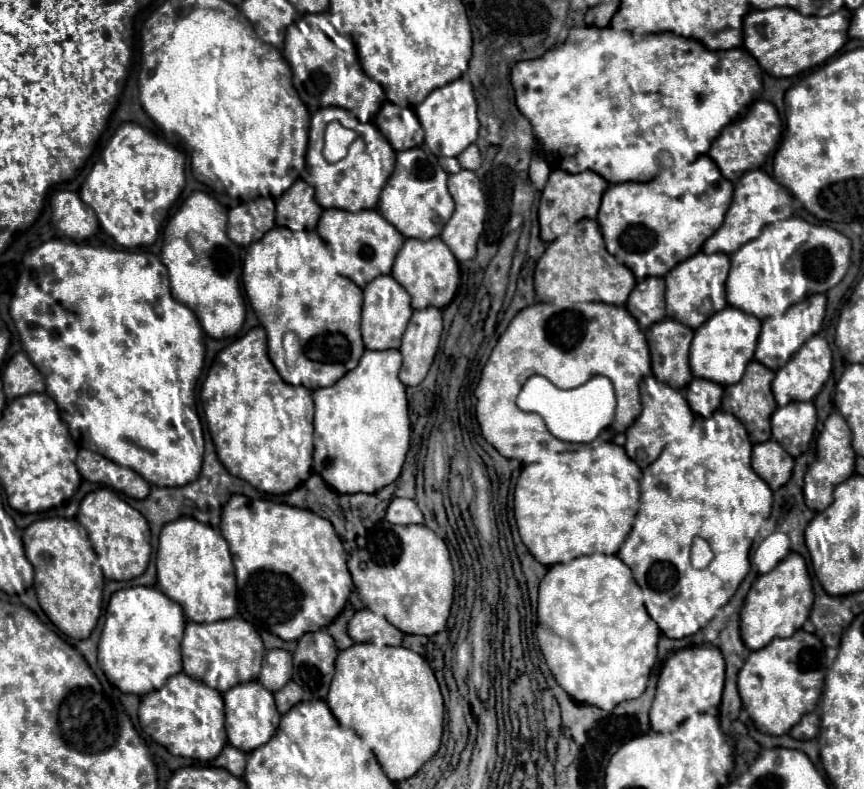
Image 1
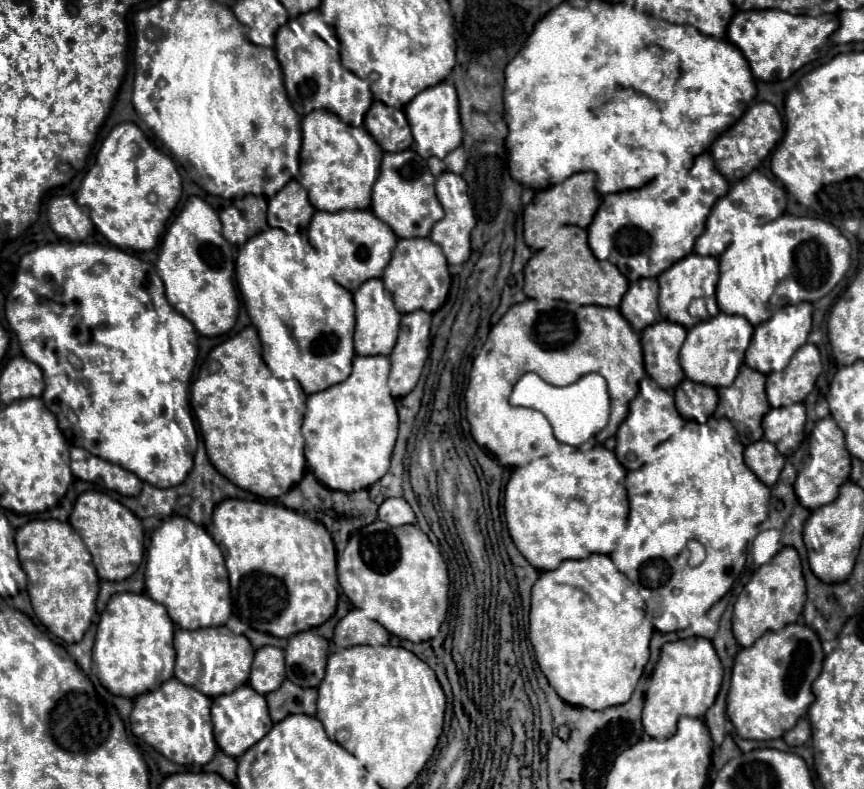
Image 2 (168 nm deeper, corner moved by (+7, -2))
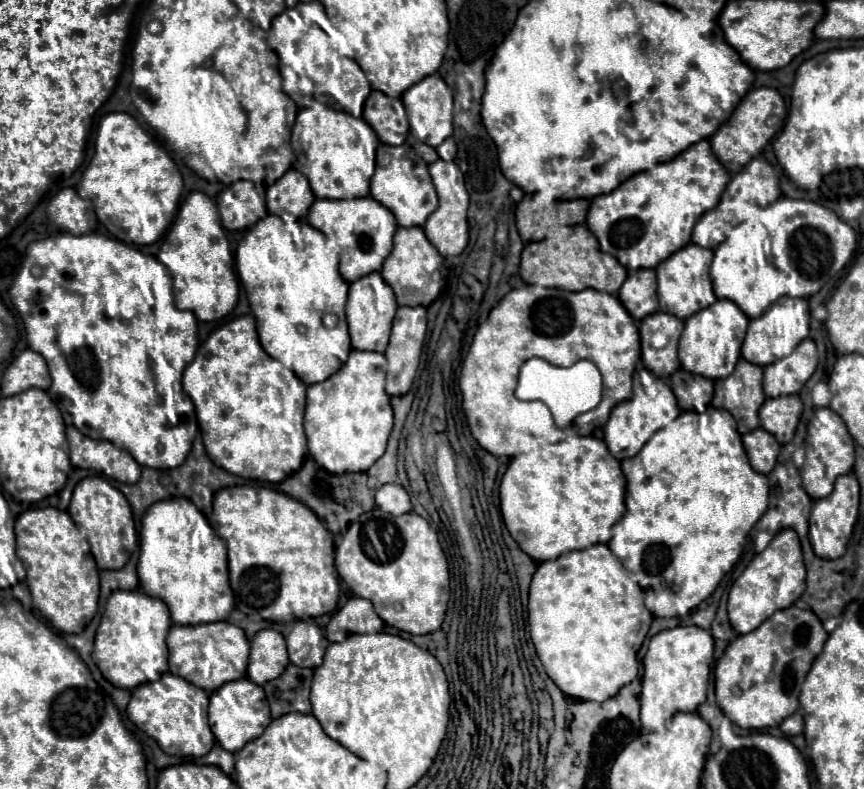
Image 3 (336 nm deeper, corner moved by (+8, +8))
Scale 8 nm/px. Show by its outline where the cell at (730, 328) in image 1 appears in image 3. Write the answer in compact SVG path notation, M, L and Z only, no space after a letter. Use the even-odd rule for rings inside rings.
M727 299L715 301L707 309L701 309L699 313L691 315L685 321L685 329L683 329L681 341L679 341L681 367L687 369L689 373L697 373L707 379L729 377L735 369L735 363L739 361L741 343L743 343L747 325L749 325L747 315L733 301L727 301Z

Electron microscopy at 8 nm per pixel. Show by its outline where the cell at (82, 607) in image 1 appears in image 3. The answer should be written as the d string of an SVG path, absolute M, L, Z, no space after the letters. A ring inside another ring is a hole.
M55 507L29 509L15 521L17 557L26 569L33 607L63 633L81 633L97 613L99 569L91 557L87 531L81 529L67 511Z

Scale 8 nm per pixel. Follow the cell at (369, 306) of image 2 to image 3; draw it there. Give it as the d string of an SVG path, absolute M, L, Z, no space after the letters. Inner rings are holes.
M377 271L351 283L345 313L347 313L349 337L351 337L353 349L383 353L387 349L387 341L389 341L389 333L391 333L391 321L395 317L395 311L397 311L395 295L391 293L391 287L383 281L383 277Z

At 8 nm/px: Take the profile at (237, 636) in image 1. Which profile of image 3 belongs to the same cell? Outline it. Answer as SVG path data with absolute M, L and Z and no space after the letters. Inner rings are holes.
M219 621L219 623L203 623L203 625L173 625L167 635L169 647L169 671L179 675L193 685L201 687L205 693L213 693L227 681L237 681L245 677L247 657L249 657L249 641L237 625Z

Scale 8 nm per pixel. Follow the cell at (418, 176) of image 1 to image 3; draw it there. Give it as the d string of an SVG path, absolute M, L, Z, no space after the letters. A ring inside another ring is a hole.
M407 143L399 147L379 145L377 167L371 177L371 197L375 197L375 201L379 201L381 205L387 205L387 209L395 213L395 219L401 227L411 227L411 225L421 227L437 205L437 193L431 175L427 171L427 163Z

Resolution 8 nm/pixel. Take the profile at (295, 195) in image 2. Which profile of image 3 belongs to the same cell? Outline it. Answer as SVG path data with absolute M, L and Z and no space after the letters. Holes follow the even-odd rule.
M289 169L281 179L277 179L267 189L267 209L269 213L287 211L297 219L307 217L307 209L315 201L307 177L297 169Z

